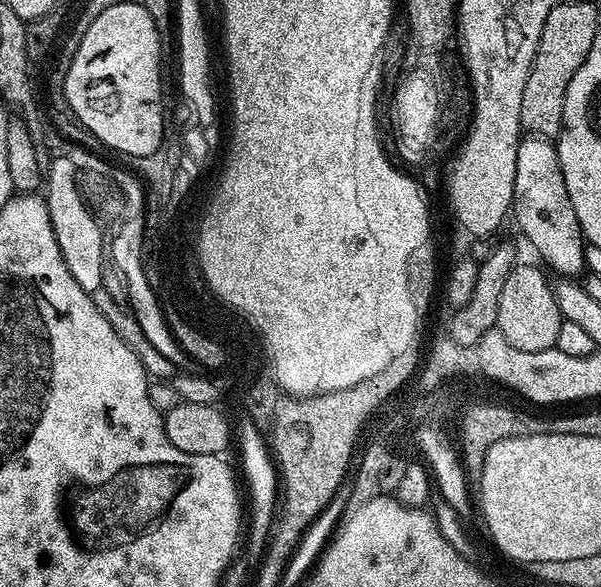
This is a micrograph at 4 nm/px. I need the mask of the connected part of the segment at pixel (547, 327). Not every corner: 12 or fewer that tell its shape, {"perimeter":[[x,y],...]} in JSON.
{"perimeter":[[518,263],[499,297],[497,329],[515,350],[556,345],[551,280]]}

